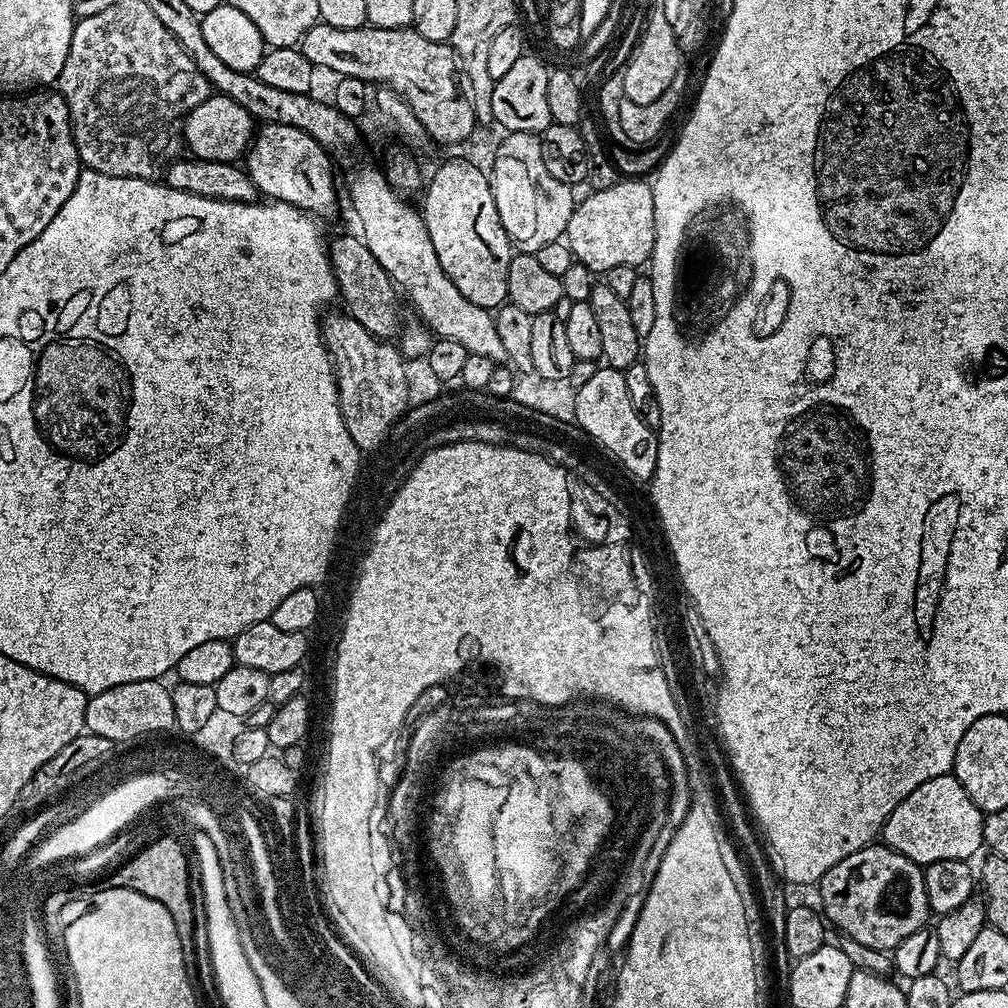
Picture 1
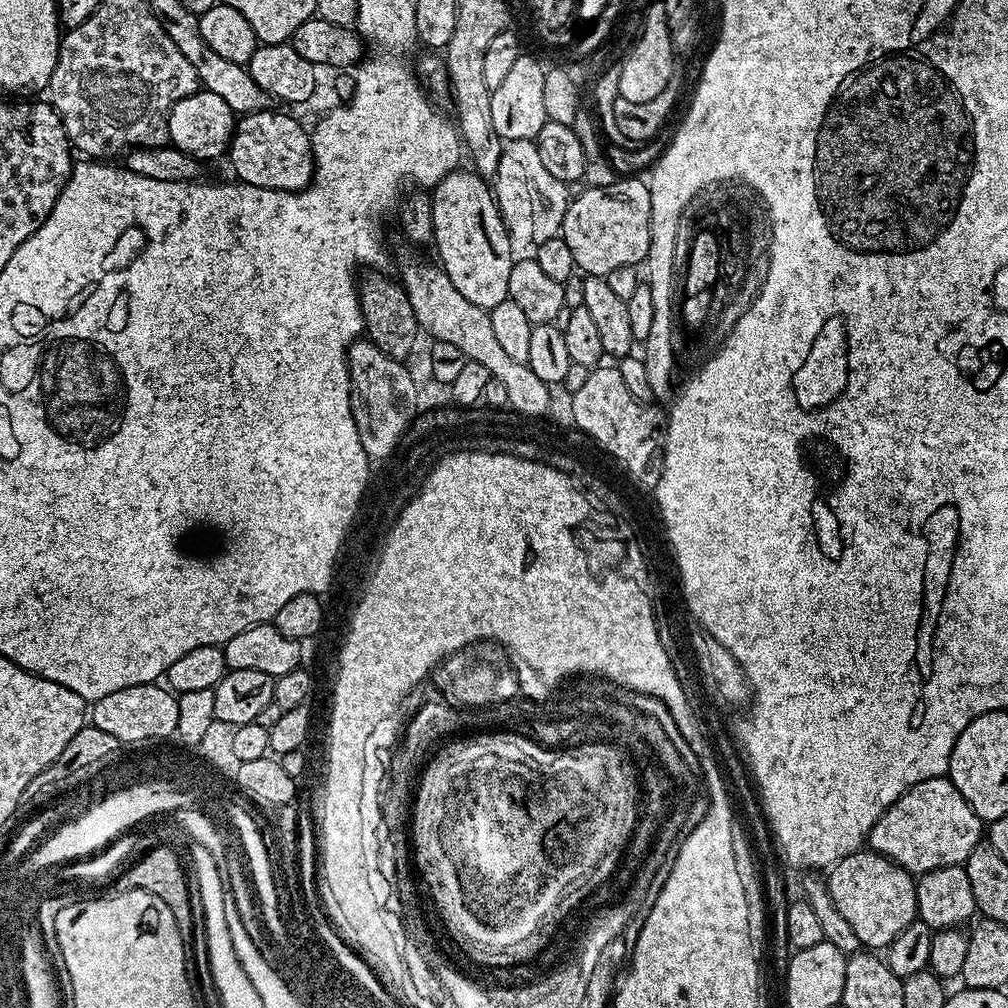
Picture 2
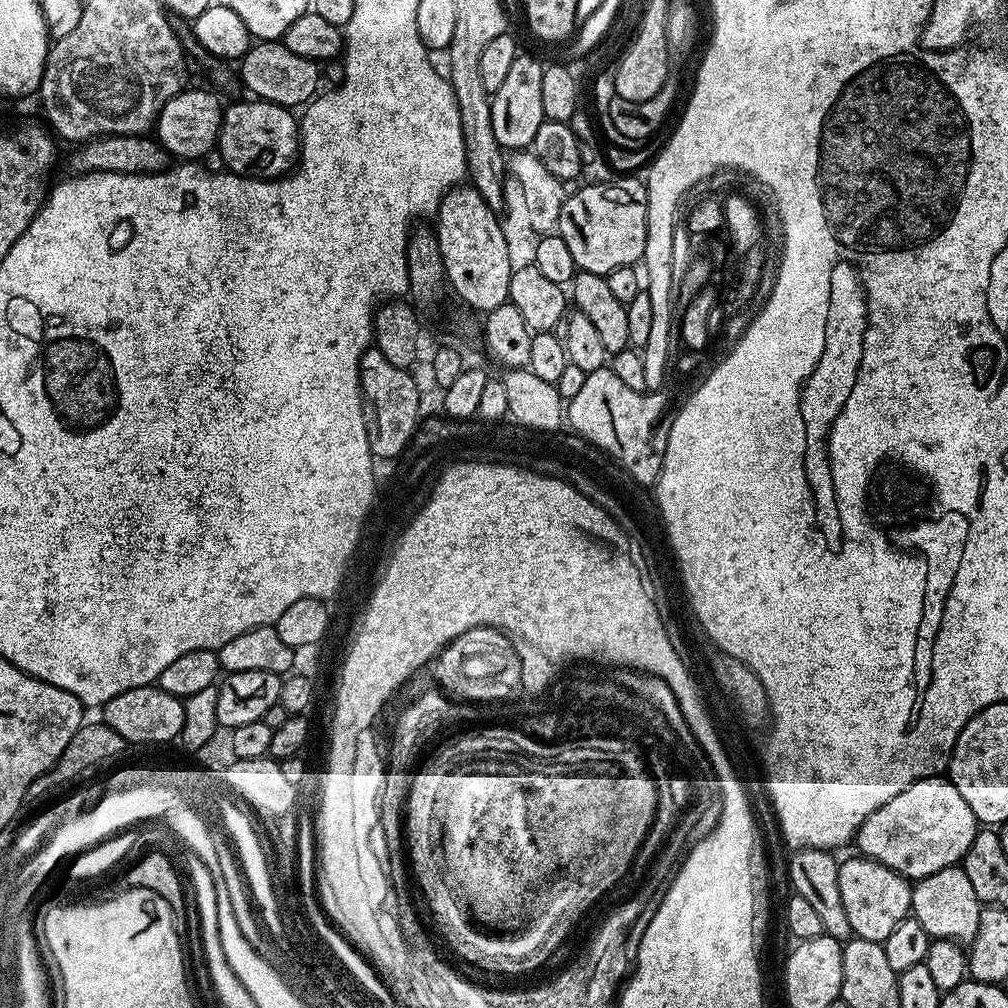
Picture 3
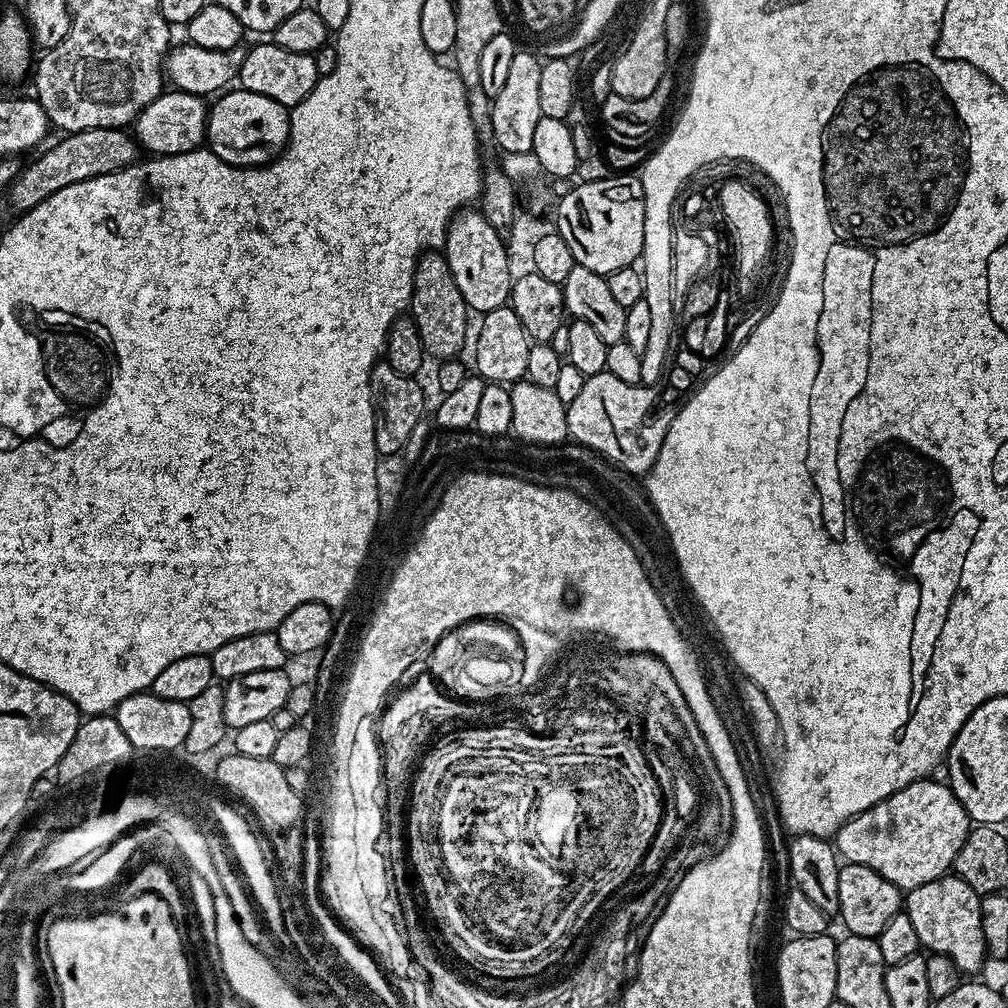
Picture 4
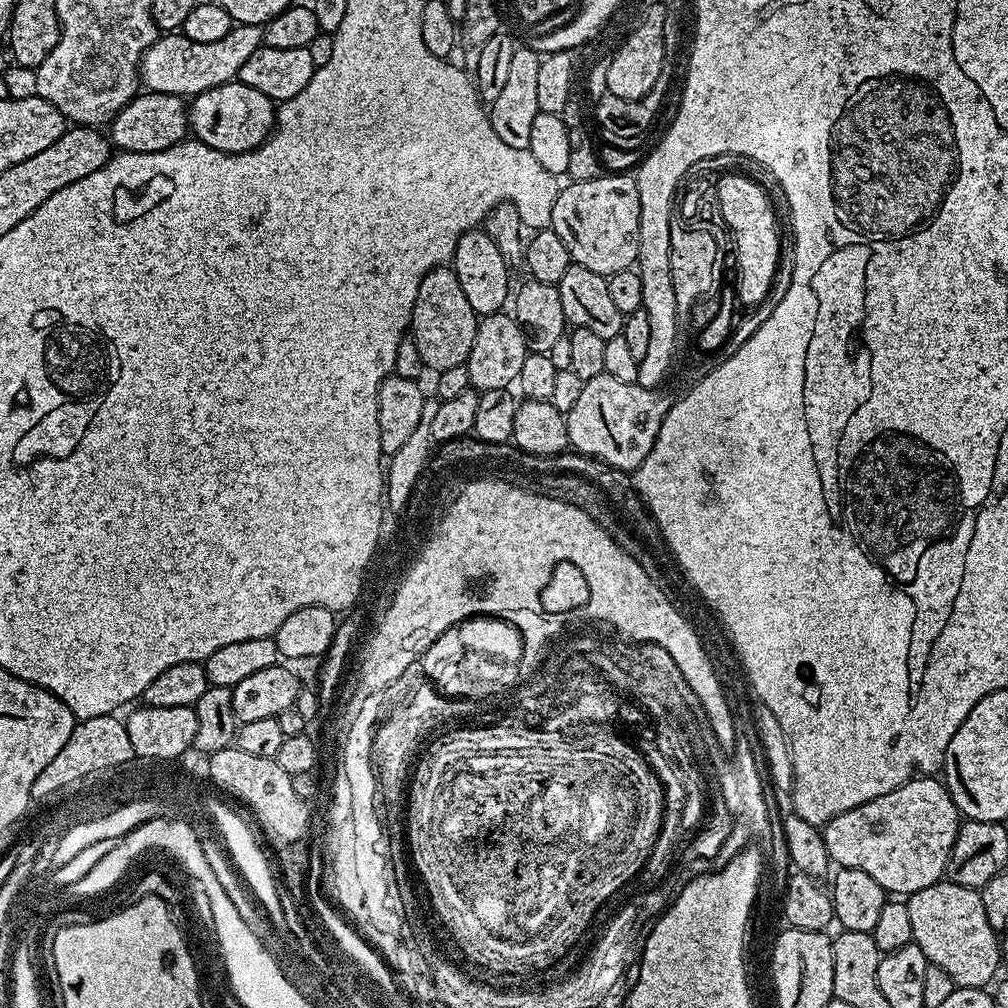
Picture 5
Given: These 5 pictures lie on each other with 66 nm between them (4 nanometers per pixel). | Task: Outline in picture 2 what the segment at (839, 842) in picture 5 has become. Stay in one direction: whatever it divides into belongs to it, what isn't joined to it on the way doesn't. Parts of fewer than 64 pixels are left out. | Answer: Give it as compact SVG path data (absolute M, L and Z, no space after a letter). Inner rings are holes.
M944 776L930 778L926 782L918 782L909 792L904 792L878 818L878 822L870 830L866 844L871 851L880 853L893 860L900 868L913 874L923 874L951 864L963 865L982 840L982 822L978 814L962 798L962 794Z

